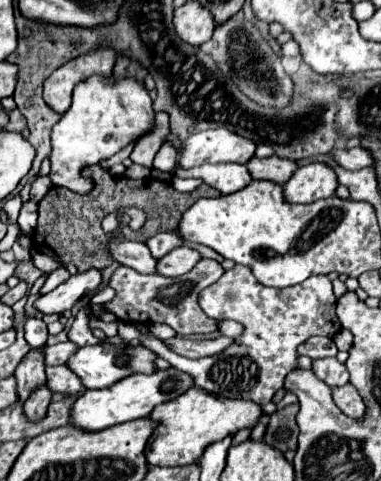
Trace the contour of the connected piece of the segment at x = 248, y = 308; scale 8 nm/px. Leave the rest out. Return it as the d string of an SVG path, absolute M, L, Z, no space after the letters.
M236 265L226 271L220 281L206 287L200 293L200 307L208 317L234 319L246 327L244 335L234 341L232 347L224 349L214 357L204 359L186 359L156 339L142 337L130 323L118 321L118 337L124 343L138 339L142 345L158 353L172 367L182 369L194 377L194 387L202 387L208 393L226 399L254 401L256 405L268 403L278 389L284 387L284 377L298 367L296 347L312 335L334 337L340 331L340 321L334 313L336 297L332 293L332 283L326 275L314 275L298 285L286 289L274 289L262 285L248 267Z

